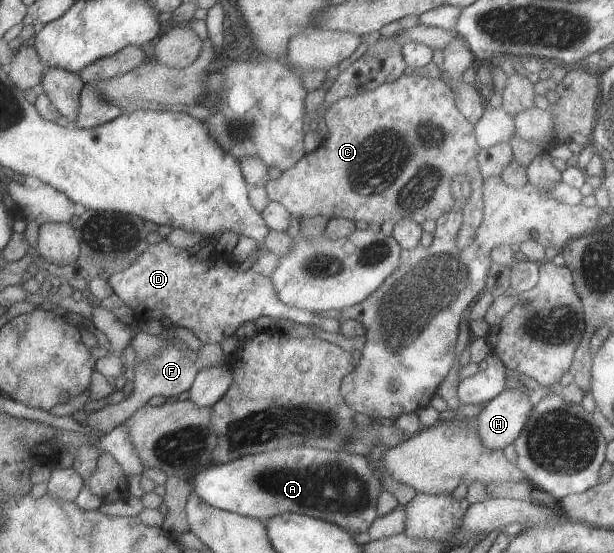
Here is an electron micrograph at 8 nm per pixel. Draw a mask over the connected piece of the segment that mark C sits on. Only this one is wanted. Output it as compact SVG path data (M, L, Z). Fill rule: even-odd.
M415 73L408 76L401 74L395 81L382 83L371 91L365 91L351 97L338 99L335 104L330 105L324 111L323 121L325 121L327 127L327 137L323 139L322 143L308 154L304 153L303 157L301 157L295 165L292 165L289 169L284 169L279 177L274 180L269 179L264 185L267 197L270 201L283 205L293 217L302 221L305 218L313 218L317 217L317 215L321 215L321 217L325 217L327 220L331 218L343 218L351 220L352 222L365 221L367 224L381 224L383 221L393 221L393 223L395 223L397 220L408 219L420 225L423 221L427 221L427 219L434 220L442 213L449 211L452 206L452 193L456 189L456 183L461 179L467 179L470 183L470 195L460 208L463 225L475 229L475 227L482 222L482 210L484 209L484 199L482 198L483 177L477 168L477 160L475 160L475 156L480 150L480 147L475 139L474 126L472 126L461 111L457 109L454 102L454 95L449 85L441 78L429 78L427 76L419 76ZM409 181L413 181L413 187L405 187L405 183L409 183Z

